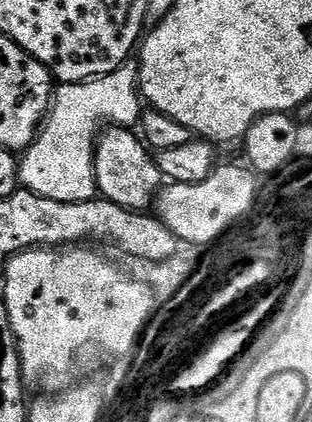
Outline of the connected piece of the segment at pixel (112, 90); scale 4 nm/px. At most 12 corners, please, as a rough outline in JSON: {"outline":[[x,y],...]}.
{"outline":[[137,66],[61,84],[21,156],[21,186],[95,198],[102,119],[130,129]]}

